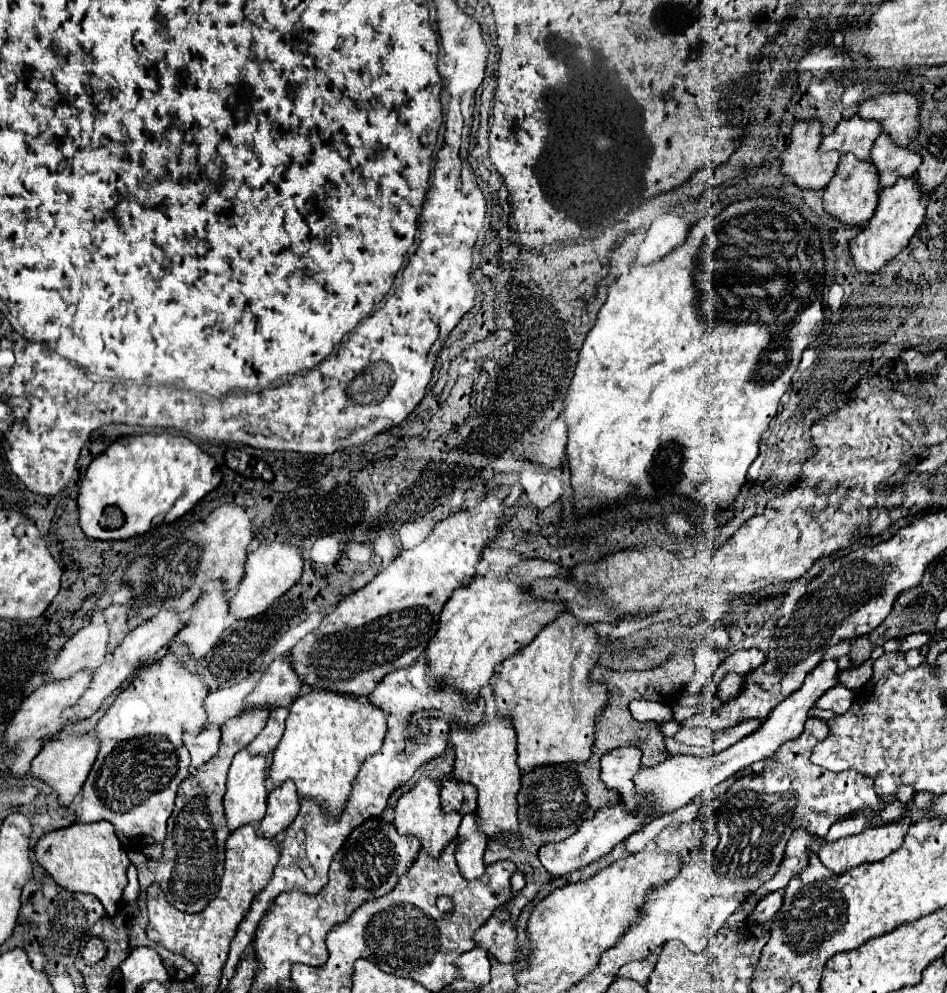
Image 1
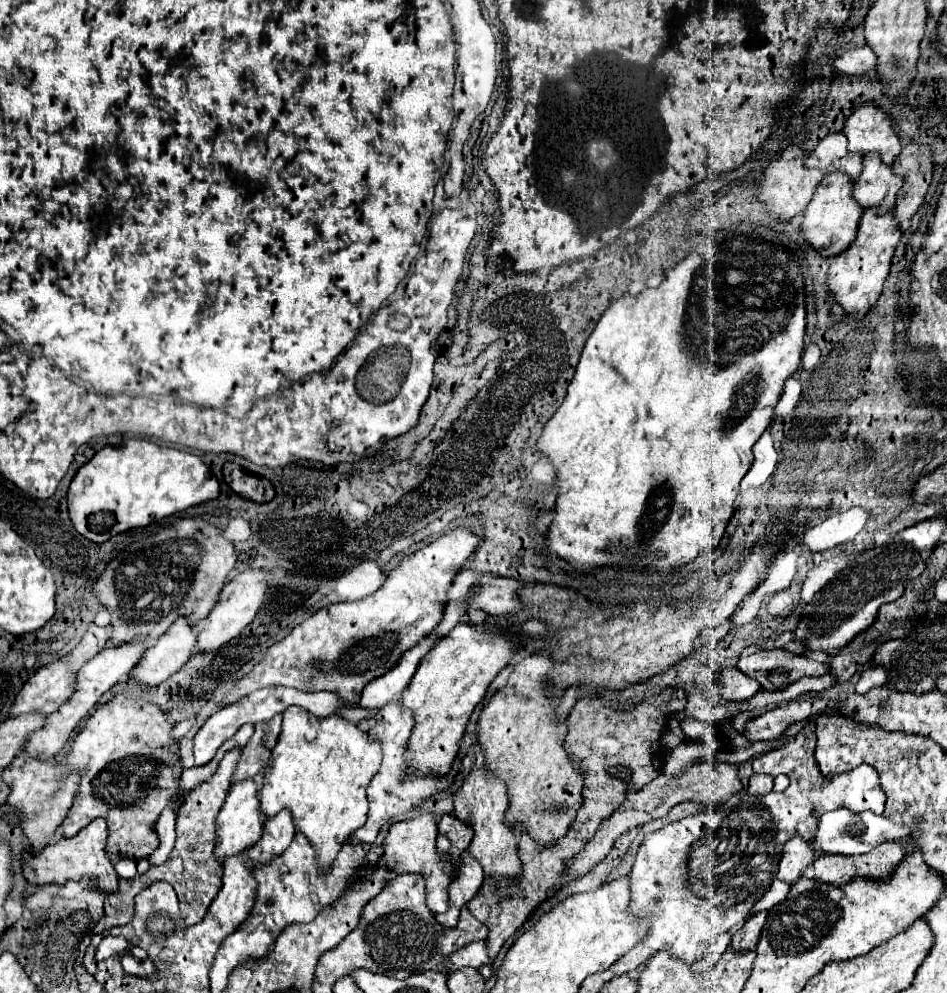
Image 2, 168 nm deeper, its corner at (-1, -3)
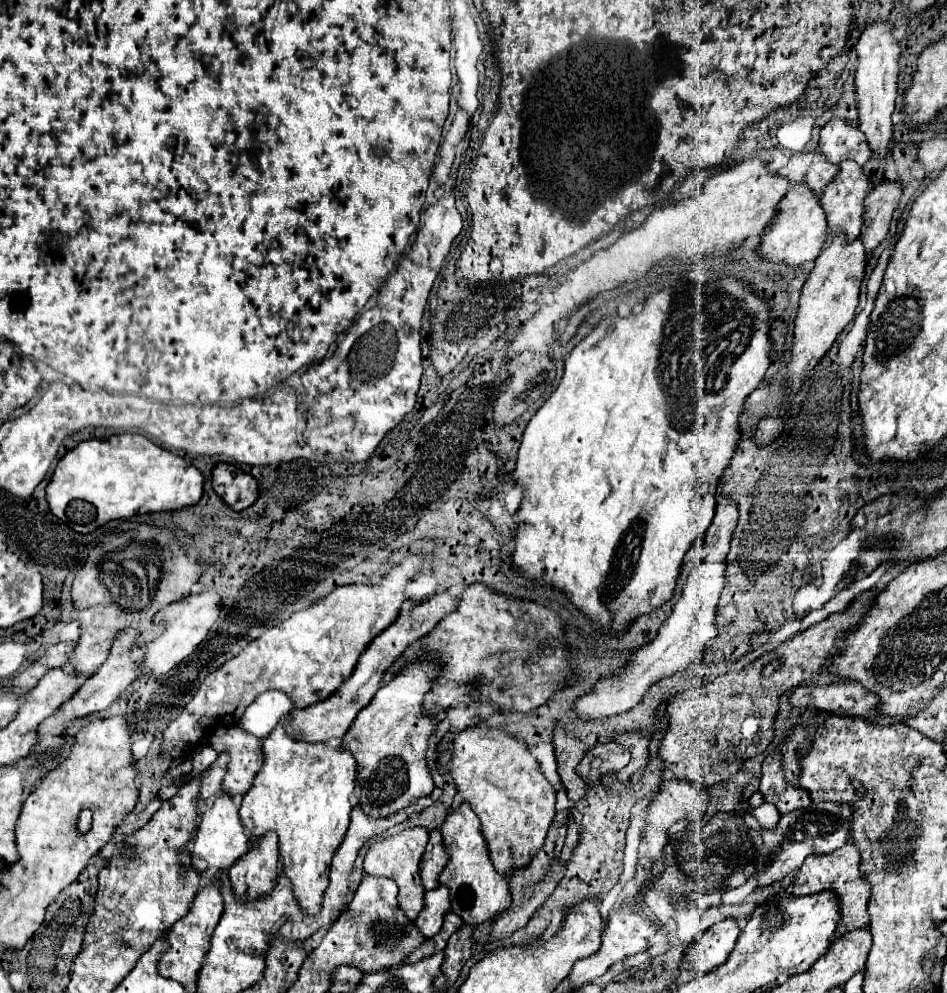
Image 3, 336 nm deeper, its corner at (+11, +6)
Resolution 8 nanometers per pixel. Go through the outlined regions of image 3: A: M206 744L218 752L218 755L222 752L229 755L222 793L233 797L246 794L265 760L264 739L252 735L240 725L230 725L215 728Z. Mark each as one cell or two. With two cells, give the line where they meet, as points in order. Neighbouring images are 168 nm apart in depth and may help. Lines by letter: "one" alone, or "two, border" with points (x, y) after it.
A: one

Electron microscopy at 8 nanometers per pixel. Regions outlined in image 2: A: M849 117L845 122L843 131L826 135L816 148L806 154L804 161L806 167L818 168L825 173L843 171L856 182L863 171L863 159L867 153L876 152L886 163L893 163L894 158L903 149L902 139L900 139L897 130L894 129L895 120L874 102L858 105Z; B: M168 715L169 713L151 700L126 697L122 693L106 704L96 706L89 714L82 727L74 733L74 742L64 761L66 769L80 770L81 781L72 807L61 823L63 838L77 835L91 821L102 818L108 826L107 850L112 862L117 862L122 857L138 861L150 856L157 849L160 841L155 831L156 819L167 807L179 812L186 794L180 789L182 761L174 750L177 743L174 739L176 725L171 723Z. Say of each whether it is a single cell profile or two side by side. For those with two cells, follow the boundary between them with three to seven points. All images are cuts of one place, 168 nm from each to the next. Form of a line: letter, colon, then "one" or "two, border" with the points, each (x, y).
A: two, border (843, 131), (847, 138), (847, 149), (852, 152), (859, 152), (863, 156)
B: one

